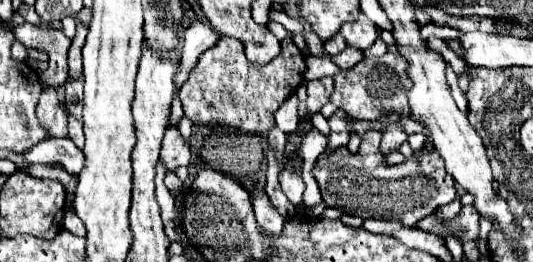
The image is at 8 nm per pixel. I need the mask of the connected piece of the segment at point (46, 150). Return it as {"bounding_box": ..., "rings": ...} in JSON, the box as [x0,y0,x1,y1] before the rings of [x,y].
{"bounding_box":[23,138,83,176],"rings":[[[47,138],[27,150],[23,156],[29,164],[59,164],[73,176],[83,170],[83,152],[71,144],[69,138]]]}

